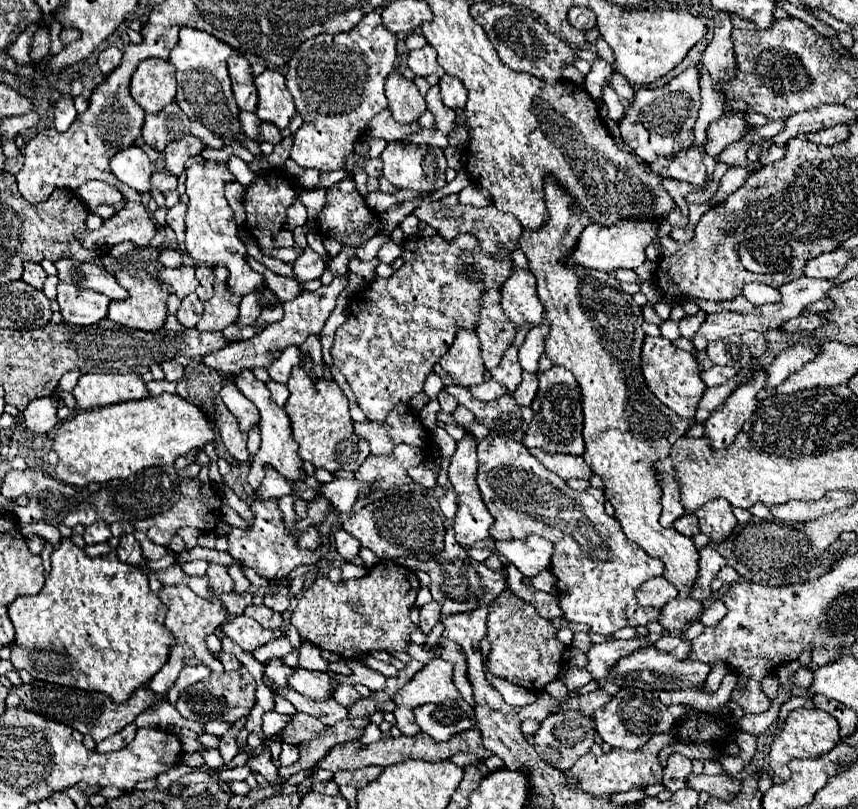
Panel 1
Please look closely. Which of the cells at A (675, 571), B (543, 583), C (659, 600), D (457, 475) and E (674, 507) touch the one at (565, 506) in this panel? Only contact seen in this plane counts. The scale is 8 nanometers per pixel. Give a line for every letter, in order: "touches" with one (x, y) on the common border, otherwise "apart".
A: touches (639, 545)
B: touches (555, 579)
C: touches (637, 598)
D: touches (479, 489)
E: apart

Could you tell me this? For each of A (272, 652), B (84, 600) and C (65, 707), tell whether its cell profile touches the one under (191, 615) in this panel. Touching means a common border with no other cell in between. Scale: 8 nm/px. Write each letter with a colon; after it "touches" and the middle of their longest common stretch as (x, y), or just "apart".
A: apart
B: touches (169, 631)
C: touches (154, 694)

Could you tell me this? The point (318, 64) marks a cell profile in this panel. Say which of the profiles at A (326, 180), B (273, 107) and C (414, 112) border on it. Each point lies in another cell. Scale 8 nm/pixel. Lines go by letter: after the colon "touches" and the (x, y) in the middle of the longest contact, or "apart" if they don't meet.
A: touches (332, 170)
B: touches (290, 94)
C: touches (384, 89)

